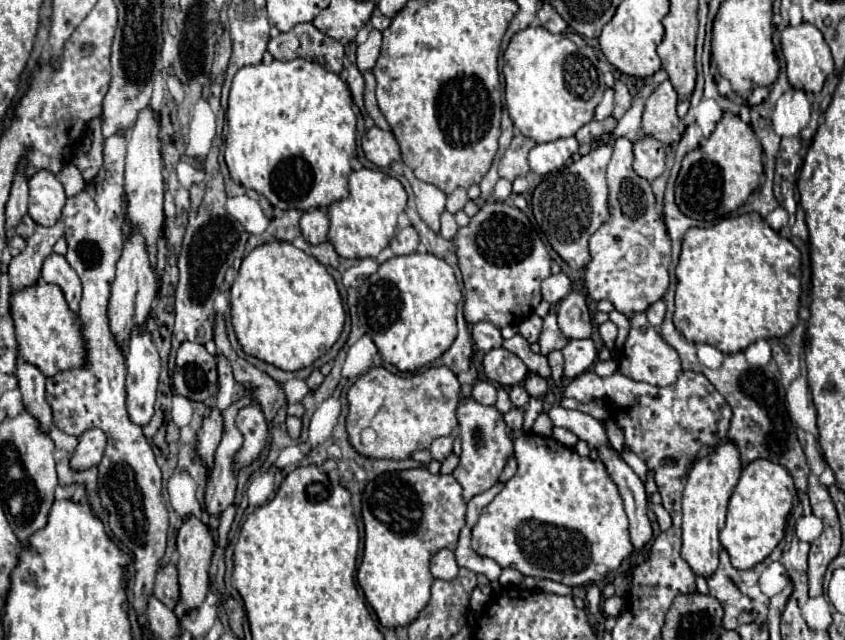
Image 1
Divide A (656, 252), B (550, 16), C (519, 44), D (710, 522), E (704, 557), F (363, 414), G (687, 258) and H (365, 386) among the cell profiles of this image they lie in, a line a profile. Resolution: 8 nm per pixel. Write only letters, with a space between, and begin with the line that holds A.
A
B
C
D E
F H
G

